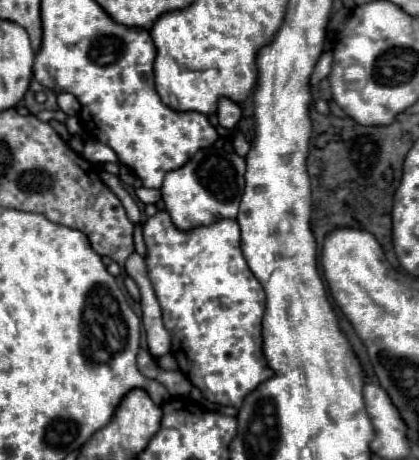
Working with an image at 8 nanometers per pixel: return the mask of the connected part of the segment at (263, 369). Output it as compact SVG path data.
M157 211L143 225L147 245L147 273L163 311L165 329L171 335L171 353L183 375L201 389L201 393L219 405L241 407L243 397L259 383L271 377L271 369L261 351L261 319L265 313L265 291L251 273L241 251L241 229L233 219L221 219L189 233L179 231L167 211Z

